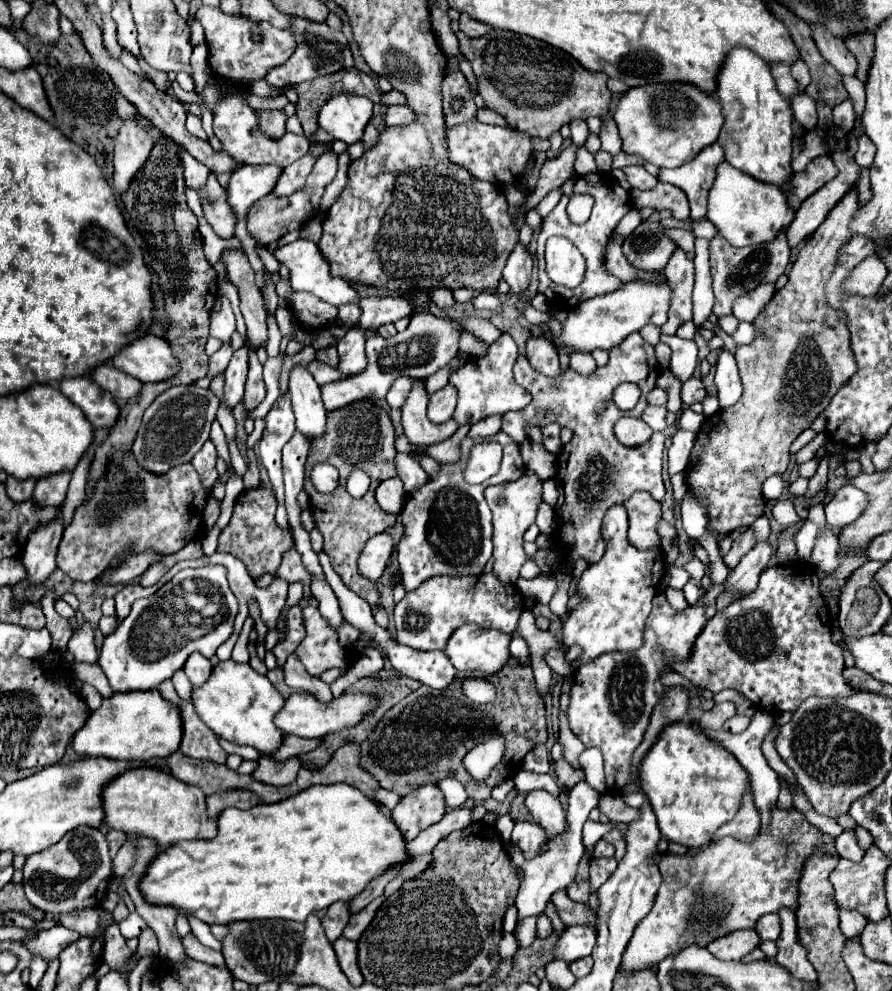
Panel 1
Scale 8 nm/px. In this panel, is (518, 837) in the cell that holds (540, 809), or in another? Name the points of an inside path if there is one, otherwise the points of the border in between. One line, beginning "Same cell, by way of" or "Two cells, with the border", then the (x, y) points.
Two cells, with the border (531, 820), (536, 821), (536, 823), (539, 826), (541, 826), (542, 831), (545, 831), (546, 838), (543, 844), (540, 845), (540, 850), (538, 854)

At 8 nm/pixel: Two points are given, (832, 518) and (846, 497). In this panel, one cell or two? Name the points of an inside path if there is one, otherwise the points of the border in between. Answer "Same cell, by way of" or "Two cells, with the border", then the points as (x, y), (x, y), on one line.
Same cell, by way of (847, 508)

